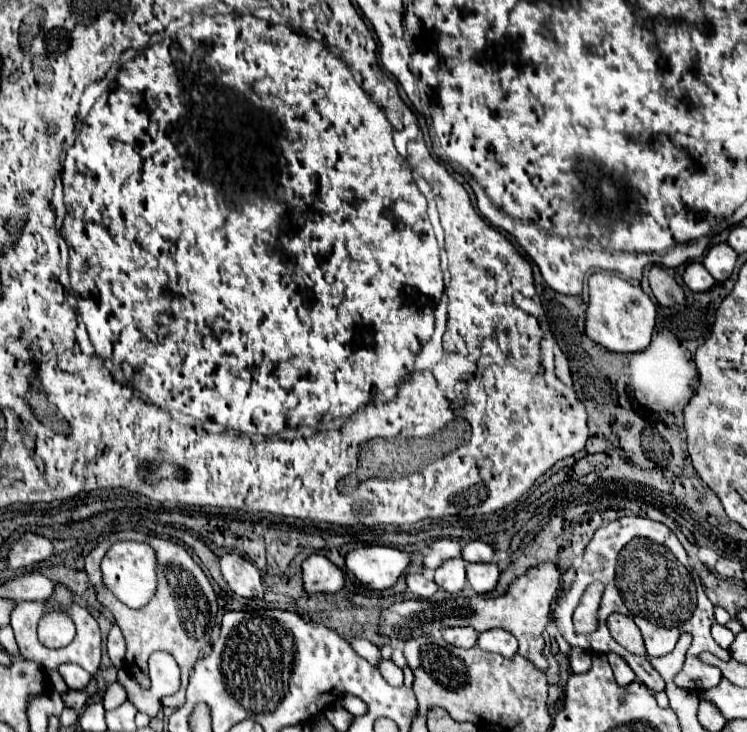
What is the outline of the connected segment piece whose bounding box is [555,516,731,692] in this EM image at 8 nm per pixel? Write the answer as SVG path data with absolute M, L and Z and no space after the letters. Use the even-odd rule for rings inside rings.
M625 516L625 518L603 524L585 548L583 562L577 568L577 578L573 582L573 588L565 594L565 598L557 600L555 618L557 618L559 632L571 646L579 646L585 652L599 652L599 654L617 652L619 656L623 656L627 660L627 664L633 668L633 672L653 692L661 692L665 688L665 682L663 682L663 676L651 666L649 658L671 654L677 644L679 634L689 632L693 636L693 642L687 650L685 664L683 664L681 672L675 676L675 684L679 688L697 690L697 692L717 686L717 682L721 680L721 670L717 666L705 664L699 658L699 654L707 650L707 652L715 654L719 660L729 660L731 654L729 654L729 650L721 648L709 632L711 622L713 622L713 604L705 596L701 582L697 578L693 578L691 570L685 566L687 561L685 549L679 544L675 534L661 522L653 522L653 520L641 518L641 516ZM625 542L629 542L629 544L625 546ZM673 550L677 550L677 554L673 554ZM595 580L601 580L605 584L605 592L603 592L601 606L599 606L599 626L595 632L583 636L573 630L571 614L577 608L579 598L585 592L585 588ZM671 586L673 586L673 590L671 590ZM611 612L623 612L635 620L635 624L639 626L639 630L643 634L647 656L635 656L613 640L613 636L607 630L607 622L605 622Z

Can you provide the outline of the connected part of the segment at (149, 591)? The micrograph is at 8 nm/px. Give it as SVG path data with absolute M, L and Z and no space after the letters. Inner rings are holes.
M121 540L111 546L101 562L103 570L103 584L111 594L121 600L129 608L143 608L149 604L149 598L157 592L157 554L145 542L135 540Z

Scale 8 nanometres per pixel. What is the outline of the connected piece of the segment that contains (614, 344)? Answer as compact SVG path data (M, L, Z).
M597 272L589 278L589 308L587 308L587 336L613 352L641 352L651 342L655 326L655 304L649 296L617 274Z

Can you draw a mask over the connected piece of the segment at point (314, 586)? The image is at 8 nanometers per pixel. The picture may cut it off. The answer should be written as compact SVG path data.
M321 554L309 556L301 568L307 594L335 594L345 584L345 574Z

